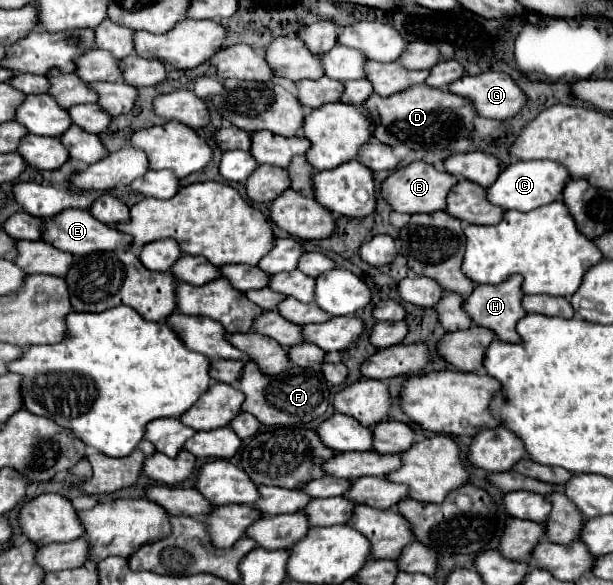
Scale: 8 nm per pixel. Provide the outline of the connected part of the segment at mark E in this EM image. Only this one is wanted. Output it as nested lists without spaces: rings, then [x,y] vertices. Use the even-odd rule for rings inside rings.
[[[61,211],[55,219],[43,219],[43,241],[53,243],[53,247],[73,253],[73,255],[89,255],[95,251],[115,251],[119,247],[129,249],[133,245],[131,235],[121,233],[109,225],[97,221],[89,211]]]

